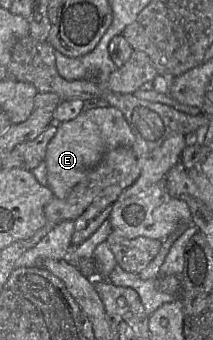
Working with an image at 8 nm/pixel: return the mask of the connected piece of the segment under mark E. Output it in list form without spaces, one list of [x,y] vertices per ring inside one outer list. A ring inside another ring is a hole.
[[[115,107],[81,111],[76,118],[57,124],[57,132],[47,146],[45,163],[48,187],[59,199],[66,198],[86,173],[100,162],[106,152],[120,146],[132,147],[135,141],[124,115]]]

